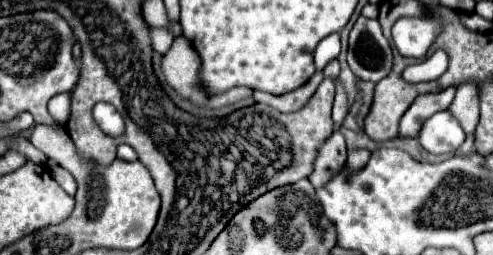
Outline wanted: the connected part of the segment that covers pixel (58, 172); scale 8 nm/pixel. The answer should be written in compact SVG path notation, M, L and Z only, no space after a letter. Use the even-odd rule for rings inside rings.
M56 166L50 172L52 172L52 178L64 188L64 192L68 192L70 196L76 194L76 180L74 180L74 176L68 170L64 170L62 166Z

